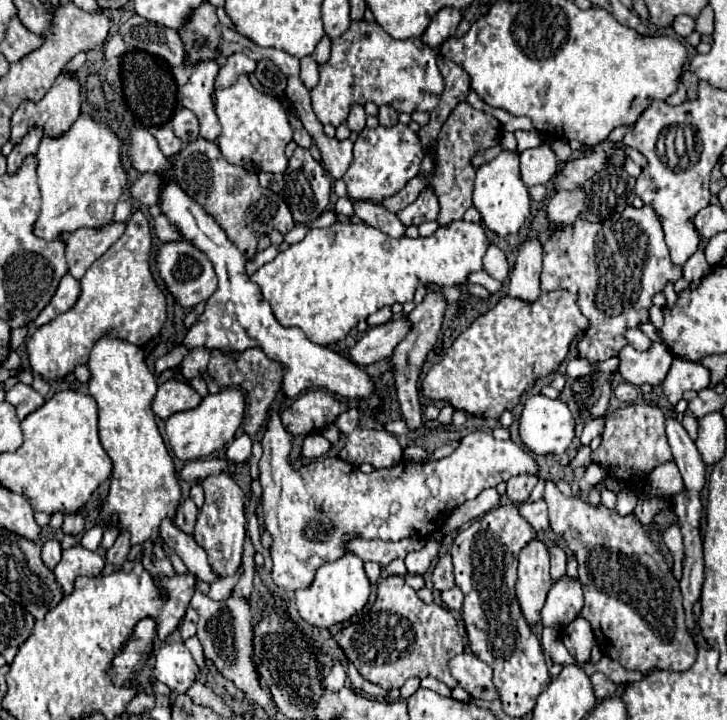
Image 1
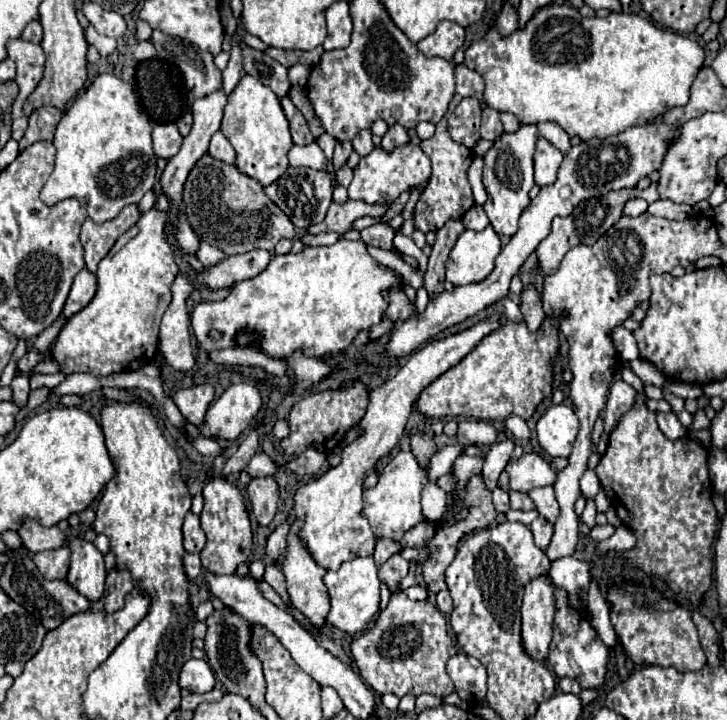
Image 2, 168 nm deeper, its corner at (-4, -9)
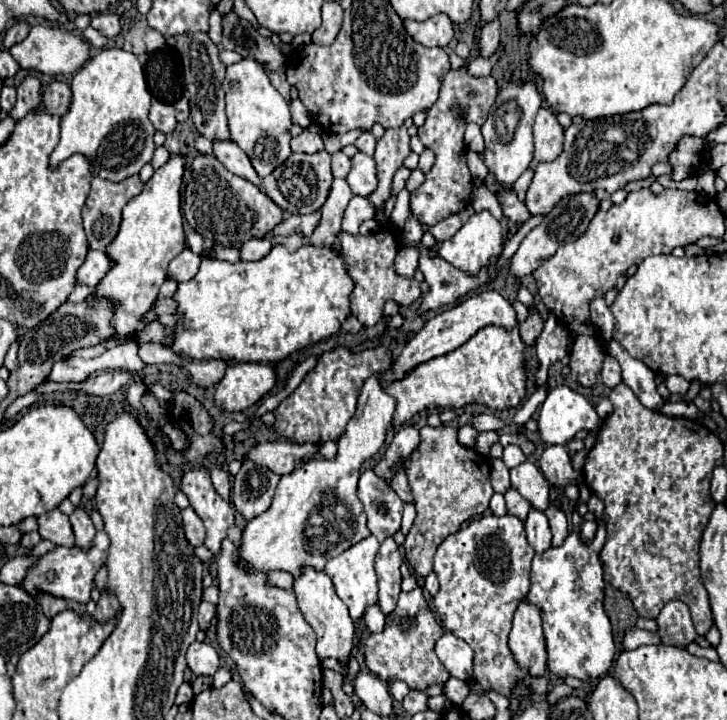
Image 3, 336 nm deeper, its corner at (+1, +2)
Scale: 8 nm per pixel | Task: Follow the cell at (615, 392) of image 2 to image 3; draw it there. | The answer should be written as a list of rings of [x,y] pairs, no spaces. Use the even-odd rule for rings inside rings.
[[[606,345],[606,357],[604,357],[604,363],[602,363],[602,369],[600,369],[600,377],[602,377],[602,383],[606,387],[610,387],[610,389],[616,387],[622,381],[622,377],[620,377],[620,363],[618,363],[616,357],[610,355],[608,345]]]

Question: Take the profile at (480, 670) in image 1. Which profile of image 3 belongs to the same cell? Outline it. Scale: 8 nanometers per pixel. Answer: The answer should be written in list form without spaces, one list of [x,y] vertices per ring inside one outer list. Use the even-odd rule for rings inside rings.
[[[446,631],[436,641],[436,655],[444,663],[444,667],[448,669],[448,673],[452,677],[458,677],[462,681],[470,681],[472,679],[472,657],[474,657],[474,651],[464,639],[460,639],[454,633]]]

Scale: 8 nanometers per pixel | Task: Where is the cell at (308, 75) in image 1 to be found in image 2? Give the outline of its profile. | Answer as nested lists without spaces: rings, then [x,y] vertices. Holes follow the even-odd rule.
[[[303,64],[291,66],[291,68],[289,68],[289,80],[291,80],[291,84],[305,86],[307,80],[309,80],[309,66],[303,66]]]

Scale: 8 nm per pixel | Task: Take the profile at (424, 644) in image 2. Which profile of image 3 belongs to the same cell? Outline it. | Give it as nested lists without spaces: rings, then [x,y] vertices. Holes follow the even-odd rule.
[[[420,587],[412,589],[410,593],[400,593],[394,613],[386,617],[384,631],[380,635],[370,635],[364,641],[366,665],[382,681],[402,679],[410,689],[426,689],[434,683],[442,685],[450,677],[450,673],[446,673],[446,667],[434,653],[434,643],[438,637],[442,637],[442,633],[444,629],[434,619]]]

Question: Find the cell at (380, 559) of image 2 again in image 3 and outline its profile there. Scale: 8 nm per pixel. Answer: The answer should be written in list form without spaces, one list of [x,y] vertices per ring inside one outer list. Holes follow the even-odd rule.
[[[372,469],[362,471],[358,481],[358,497],[368,515],[368,529],[378,541],[384,541],[400,529],[402,499]]]

